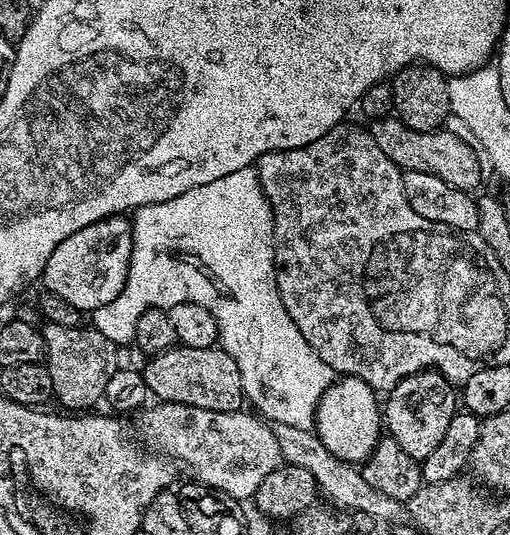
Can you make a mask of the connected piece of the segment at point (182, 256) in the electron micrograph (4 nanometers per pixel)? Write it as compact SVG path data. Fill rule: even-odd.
M256 167L235 170L235 174L227 174L227 178L215 178L215 182L207 182L207 186L195 186L195 190L187 190L167 202L148 204L132 213L133 249L129 263L129 277L125 285L129 290L165 290L165 310L179 306L183 302L193 302L195 306L208 308L282 308L283 298L279 298L277 289L277 271L273 261L273 212L269 208L267 198L261 189Z

